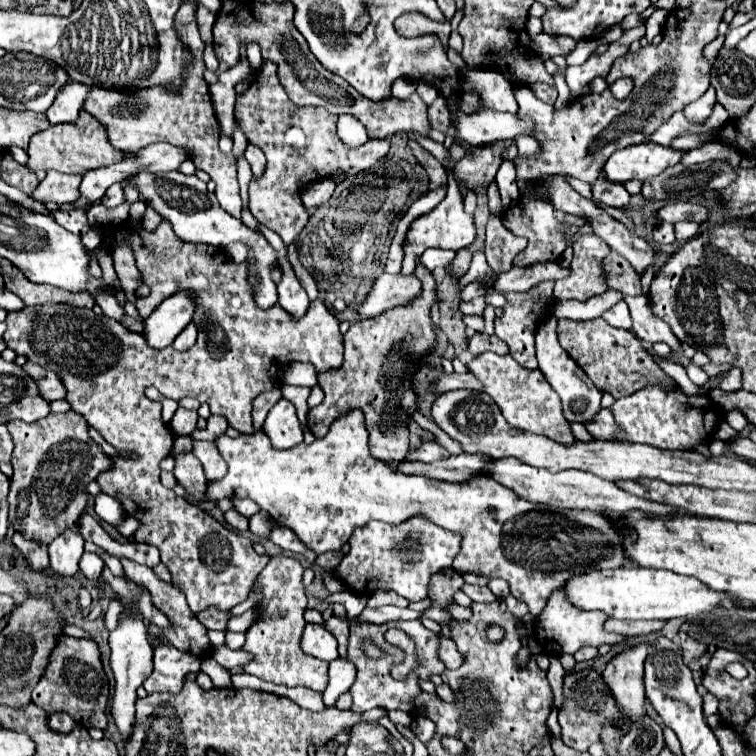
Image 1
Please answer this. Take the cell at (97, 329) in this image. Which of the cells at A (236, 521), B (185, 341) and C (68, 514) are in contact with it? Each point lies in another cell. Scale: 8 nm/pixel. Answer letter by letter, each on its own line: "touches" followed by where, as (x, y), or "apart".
A: touches (234, 529)
B: touches (194, 342)
C: touches (81, 415)

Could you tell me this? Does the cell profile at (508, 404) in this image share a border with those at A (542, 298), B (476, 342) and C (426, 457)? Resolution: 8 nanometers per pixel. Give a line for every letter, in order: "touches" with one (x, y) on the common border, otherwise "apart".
A: touches (520, 364)
B: touches (492, 352)
C: apart

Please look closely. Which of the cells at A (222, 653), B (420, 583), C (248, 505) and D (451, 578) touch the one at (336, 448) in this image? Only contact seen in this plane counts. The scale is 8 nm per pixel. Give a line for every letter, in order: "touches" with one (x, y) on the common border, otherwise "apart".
A: apart
B: touches (409, 520)
C: touches (250, 499)
D: touches (456, 570)

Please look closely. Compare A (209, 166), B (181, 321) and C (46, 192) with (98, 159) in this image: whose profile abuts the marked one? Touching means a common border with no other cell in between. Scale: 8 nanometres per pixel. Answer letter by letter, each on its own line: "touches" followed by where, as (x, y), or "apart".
A: touches (104, 129)
B: apart
C: touches (64, 172)

